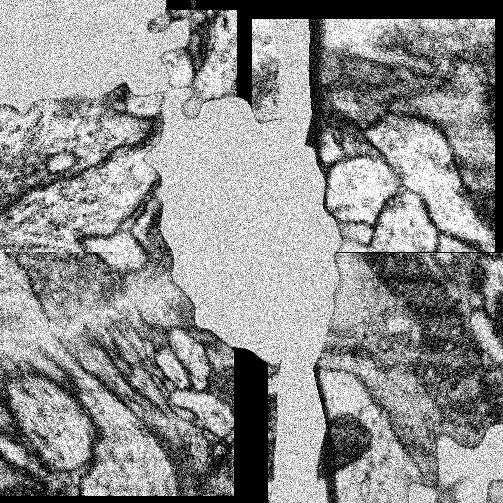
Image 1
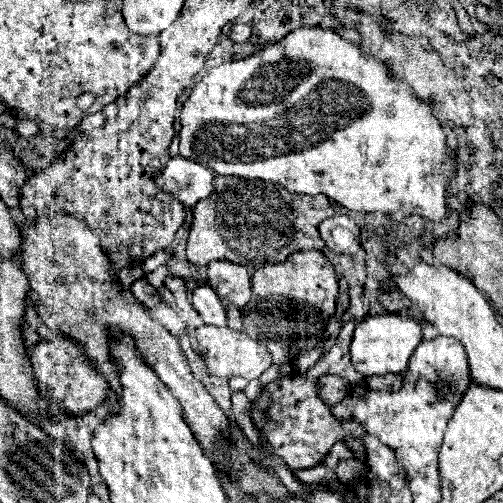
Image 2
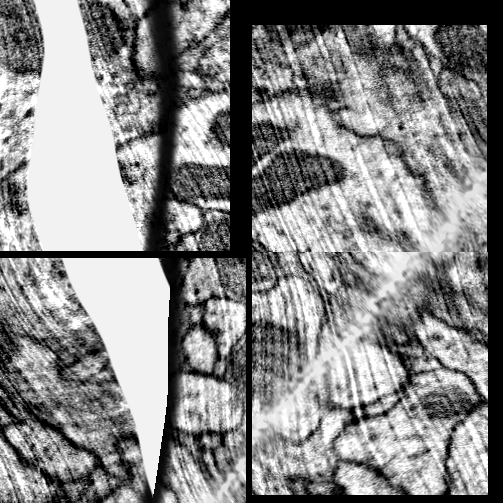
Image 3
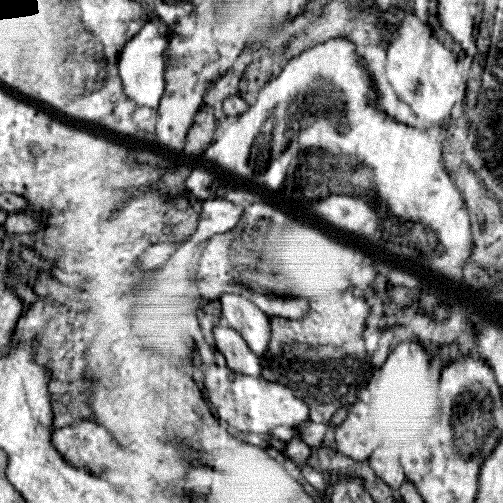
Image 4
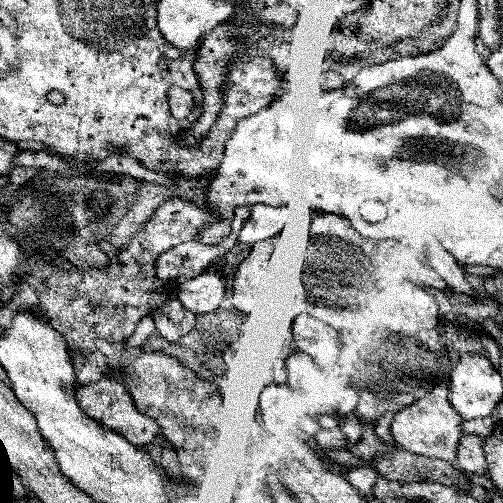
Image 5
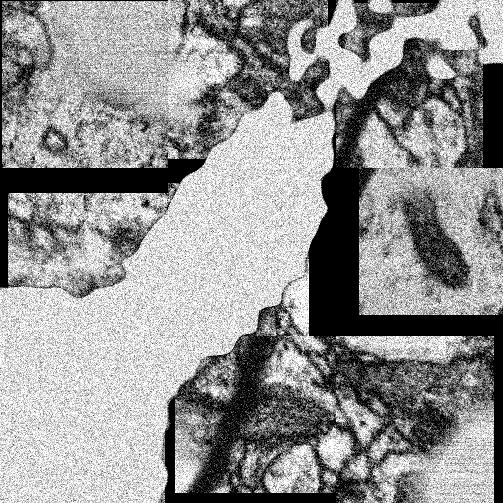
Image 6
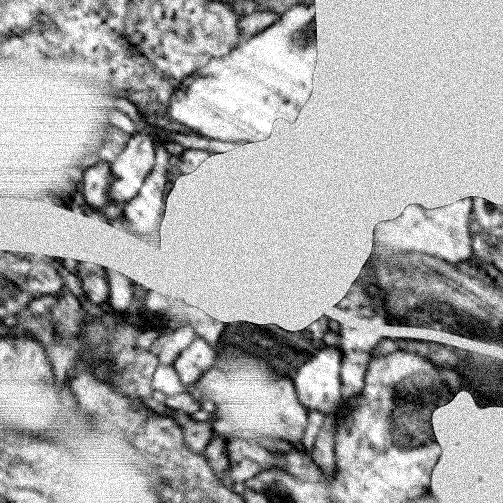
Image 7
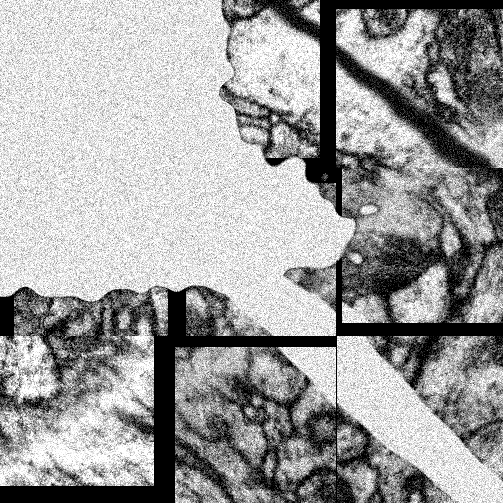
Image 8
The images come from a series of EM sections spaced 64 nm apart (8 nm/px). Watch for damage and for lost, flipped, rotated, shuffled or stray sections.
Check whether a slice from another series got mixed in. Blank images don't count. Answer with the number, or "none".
none

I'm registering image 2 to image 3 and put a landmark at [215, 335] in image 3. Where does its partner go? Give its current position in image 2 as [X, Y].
[224, 299]

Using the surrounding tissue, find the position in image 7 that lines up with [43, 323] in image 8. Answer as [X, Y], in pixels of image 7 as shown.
[21, 292]

